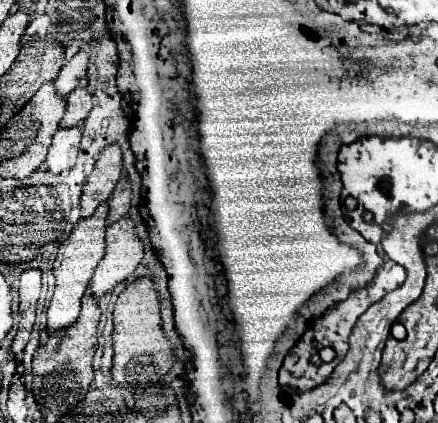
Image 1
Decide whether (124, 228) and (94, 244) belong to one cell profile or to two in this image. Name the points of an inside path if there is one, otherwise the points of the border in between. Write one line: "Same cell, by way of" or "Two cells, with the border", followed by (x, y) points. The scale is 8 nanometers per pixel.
Two cells, with the border (88, 287), (95, 268), (105, 255), (105, 236), (108, 225)

